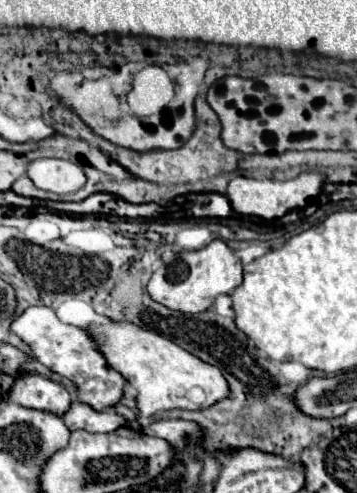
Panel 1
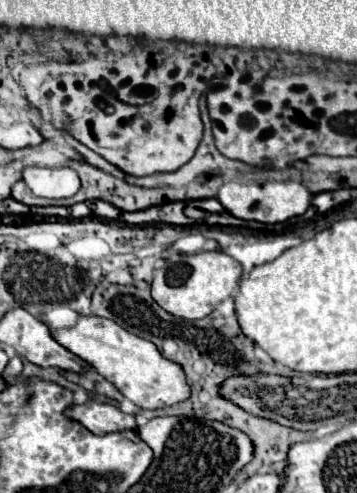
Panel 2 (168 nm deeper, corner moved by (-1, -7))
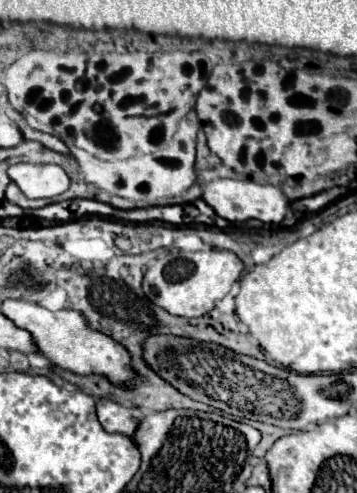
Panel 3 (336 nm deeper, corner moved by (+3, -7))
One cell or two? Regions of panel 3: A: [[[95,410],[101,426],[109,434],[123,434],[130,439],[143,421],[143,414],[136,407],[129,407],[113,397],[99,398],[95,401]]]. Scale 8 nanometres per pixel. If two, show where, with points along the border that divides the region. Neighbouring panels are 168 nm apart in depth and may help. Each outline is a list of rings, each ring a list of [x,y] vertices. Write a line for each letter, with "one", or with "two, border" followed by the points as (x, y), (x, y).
A: one

